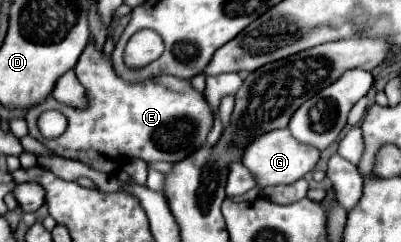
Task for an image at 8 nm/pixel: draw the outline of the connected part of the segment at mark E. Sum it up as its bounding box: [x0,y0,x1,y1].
[26,42,214,162]

